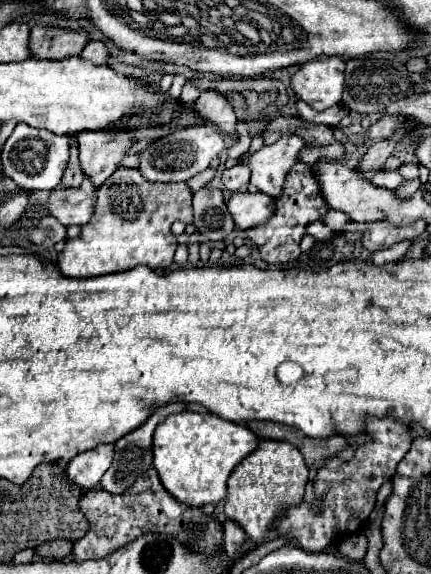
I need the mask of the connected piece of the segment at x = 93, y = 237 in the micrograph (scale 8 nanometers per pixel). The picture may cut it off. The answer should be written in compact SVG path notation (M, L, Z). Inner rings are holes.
M117 168L99 188L95 216L83 226L77 238L65 242L57 262L59 270L71 278L89 278L125 272L139 264L153 270L173 268L177 238L171 232L171 224L175 220L193 224L191 196L193 194L185 182L149 182L137 172L137 168Z

